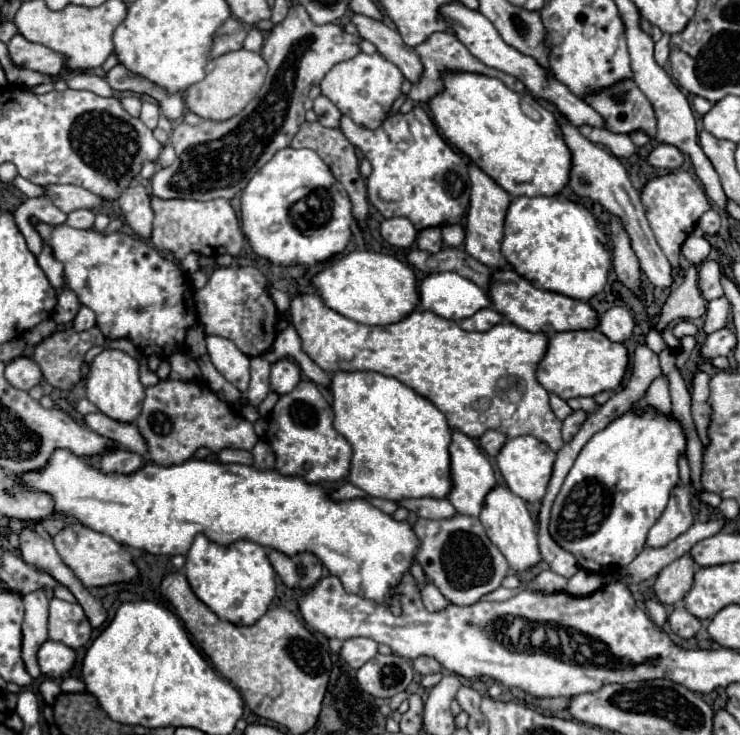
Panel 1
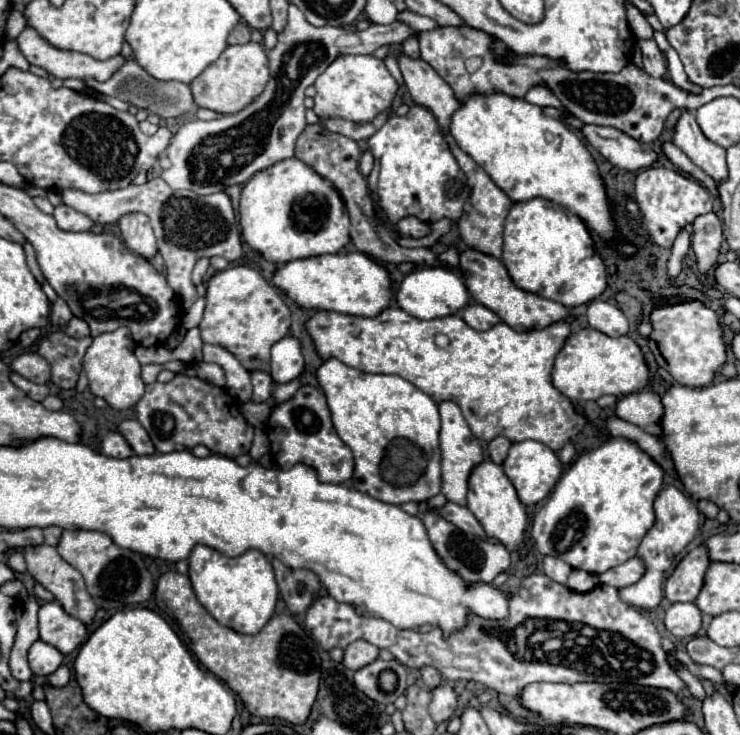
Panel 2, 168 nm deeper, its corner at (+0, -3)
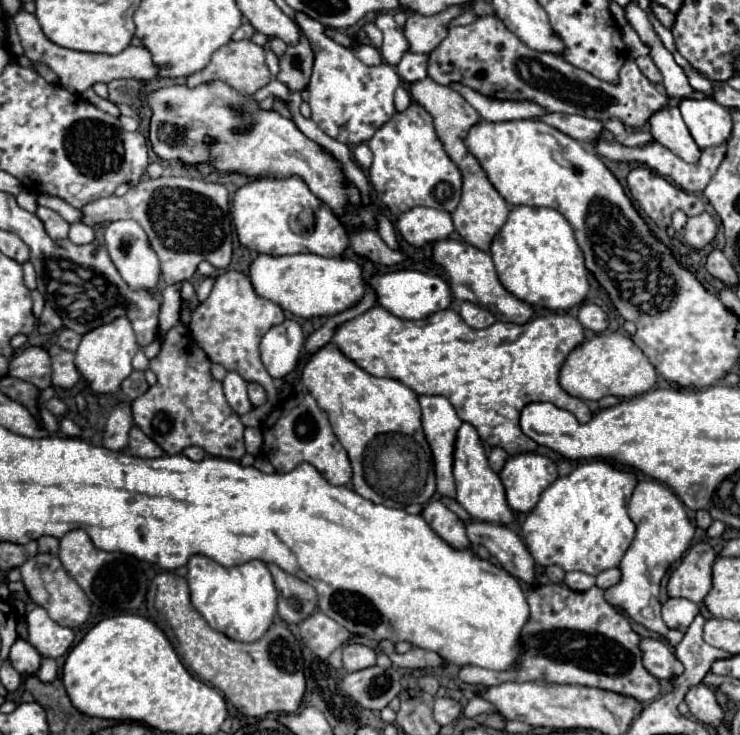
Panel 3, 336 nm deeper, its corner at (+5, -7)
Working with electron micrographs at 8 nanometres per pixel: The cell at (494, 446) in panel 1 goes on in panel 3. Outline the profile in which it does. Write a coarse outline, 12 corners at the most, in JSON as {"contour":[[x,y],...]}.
{"contour":[[493,448],[489,454],[489,464],[495,472],[507,460],[503,448]]}

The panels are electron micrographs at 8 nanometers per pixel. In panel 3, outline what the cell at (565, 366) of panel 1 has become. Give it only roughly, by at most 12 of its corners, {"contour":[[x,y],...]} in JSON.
{"contour":[[599,334],[561,368],[571,396],[633,398],[657,374],[625,334]]}

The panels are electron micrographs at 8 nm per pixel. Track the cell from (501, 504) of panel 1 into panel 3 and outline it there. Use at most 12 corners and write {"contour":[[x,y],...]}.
{"contour":[[469,422],[455,436],[455,500],[473,518],[509,524],[511,508]]}

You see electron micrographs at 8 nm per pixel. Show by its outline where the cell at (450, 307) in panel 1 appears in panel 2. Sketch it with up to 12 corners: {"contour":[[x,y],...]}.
{"contour":[[418,268],[396,302],[422,320],[458,314],[470,296],[444,268]]}

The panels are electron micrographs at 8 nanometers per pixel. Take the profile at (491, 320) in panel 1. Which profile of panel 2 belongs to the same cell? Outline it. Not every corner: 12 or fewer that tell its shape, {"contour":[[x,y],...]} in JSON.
{"contour":[[468,304],[460,316],[474,330],[500,322],[490,308]]}

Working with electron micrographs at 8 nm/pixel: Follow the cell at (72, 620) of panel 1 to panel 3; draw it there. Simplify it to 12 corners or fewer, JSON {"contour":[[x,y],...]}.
{"contour":[[37,606],[25,616],[29,644],[41,656],[69,652],[73,630]]}

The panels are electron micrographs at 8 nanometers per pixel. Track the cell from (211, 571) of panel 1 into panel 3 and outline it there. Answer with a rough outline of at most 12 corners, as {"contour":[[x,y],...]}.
{"contour":[[191,556],[191,602],[213,630],[255,642],[273,624],[265,562]]}

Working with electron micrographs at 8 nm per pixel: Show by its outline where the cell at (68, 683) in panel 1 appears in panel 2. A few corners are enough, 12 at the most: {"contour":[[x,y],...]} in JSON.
{"contour":[[60,666],[48,676],[52,686],[62,688],[70,682],[70,670]]}

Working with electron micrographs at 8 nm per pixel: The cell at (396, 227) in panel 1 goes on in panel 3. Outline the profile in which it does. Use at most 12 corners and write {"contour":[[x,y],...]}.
{"contour":[[417,206],[399,216],[409,244],[449,238],[451,214]]}

